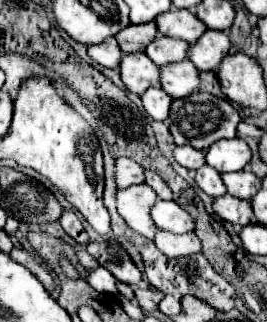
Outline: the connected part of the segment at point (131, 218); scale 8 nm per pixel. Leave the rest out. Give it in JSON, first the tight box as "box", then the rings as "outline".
{"box":[116,183,158,239],"outline":[[[146,183],[132,185],[128,189],[118,191],[116,199],[118,199],[118,213],[124,217],[128,227],[144,235],[146,239],[154,239],[154,235],[158,233],[158,227],[150,217],[150,209],[158,201],[154,189]]]}

